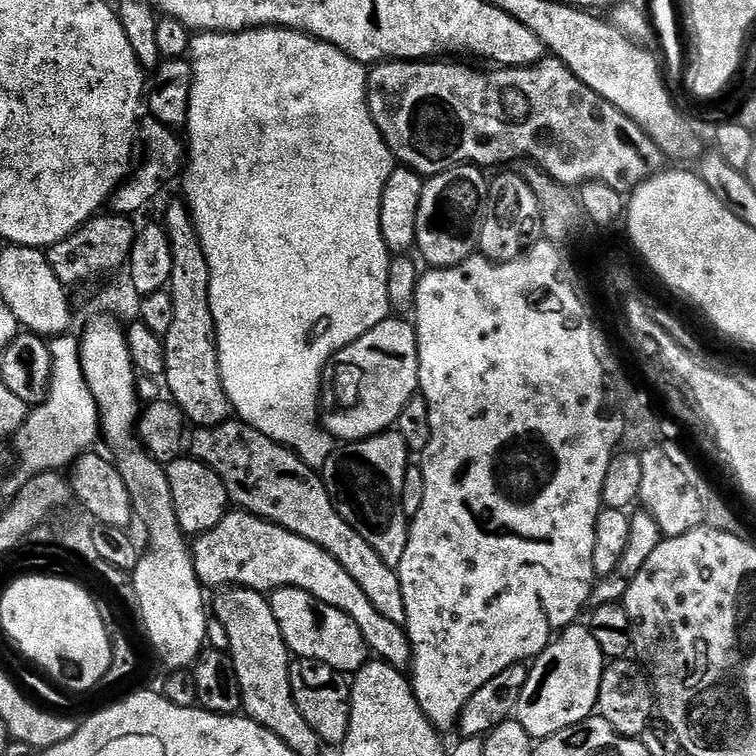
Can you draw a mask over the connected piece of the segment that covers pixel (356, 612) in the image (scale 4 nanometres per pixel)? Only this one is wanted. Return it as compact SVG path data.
M230 510L214 526L214 530L206 530L202 535L195 537L190 544L192 550L192 561L194 570L198 574L201 584L205 589L223 590L229 586L233 588L249 588L255 592L271 594L280 588L297 588L306 590L318 602L326 602L326 606L334 606L334 610L342 610L358 626L368 651L375 659L382 660L384 663L399 668L407 669L412 662L412 645L408 643L408 630L398 622L390 622L386 614L374 610L374 602L366 598L366 593L358 582L354 582L354 577L342 567L342 562L334 558L334 554L326 554L322 546L314 546L314 542L306 542L298 534L286 530L282 526L272 524L268 520L258 518L254 514L243 510Z

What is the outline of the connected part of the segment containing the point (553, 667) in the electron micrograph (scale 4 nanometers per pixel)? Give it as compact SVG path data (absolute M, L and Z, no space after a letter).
M577 622L564 629L548 645L545 652L531 661L526 678L526 686L522 686L522 698L518 698L514 719L520 723L522 730L530 734L533 741L539 742L550 738L550 734L558 734L558 730L566 730L570 726L578 726L597 711L599 687L602 686L603 672L606 667L604 651L594 642L591 627Z

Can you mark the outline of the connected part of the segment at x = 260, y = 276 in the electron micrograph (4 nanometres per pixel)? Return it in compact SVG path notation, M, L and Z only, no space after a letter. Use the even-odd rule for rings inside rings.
M247 28L244 32L202 32L192 37L190 49L190 60L192 66L192 89L190 90L190 110L188 111L188 123L186 125L186 167L182 172L184 180L183 199L188 205L189 212L192 213L192 221L198 230L198 238L202 250L206 254L206 262L210 270L210 310L214 318L216 327L216 349L218 350L218 362L220 363L220 377L224 387L224 396L228 400L228 407L234 413L235 419L249 424L258 434L266 434L274 442L283 444L285 448L292 449L306 462L306 466L317 470L323 469L326 458L334 450L334 441L323 427L318 423L322 413L320 411L320 393L322 391L322 381L324 369L332 363L332 360L342 349L350 346L362 334L374 330L378 322L389 319L390 305L388 303L388 266L390 263L390 253L386 242L382 238L382 226L380 225L380 203L382 202L382 190L390 178L394 167L394 157L392 151L388 149L388 143L382 138L382 134L376 129L376 123L372 121L372 115L368 109L368 72L365 65L359 64L357 60L351 60L342 50L338 50L325 40L318 40L315 36L310 36L306 32L295 32L293 28Z

